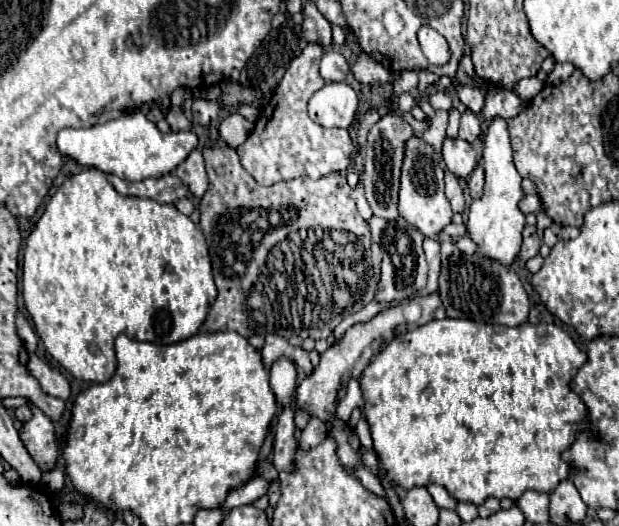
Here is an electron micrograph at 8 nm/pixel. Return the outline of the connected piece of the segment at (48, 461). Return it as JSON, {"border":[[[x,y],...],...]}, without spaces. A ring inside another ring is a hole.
{"border":[[[35,408],[33,422],[25,424],[21,428],[19,436],[21,436],[27,452],[33,456],[35,464],[43,472],[49,472],[49,470],[55,468],[55,462],[57,462],[57,456],[59,456],[55,426],[39,408]]]}

